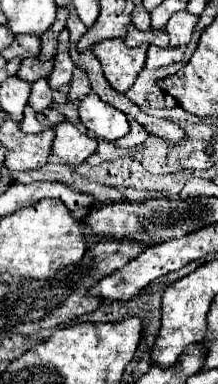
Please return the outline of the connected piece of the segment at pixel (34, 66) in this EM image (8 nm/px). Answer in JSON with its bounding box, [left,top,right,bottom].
[18,57,54,83]

